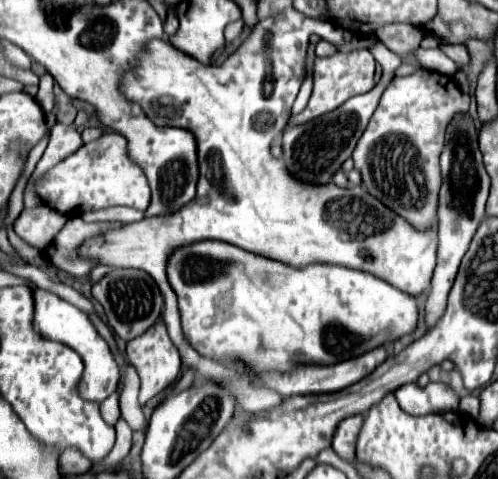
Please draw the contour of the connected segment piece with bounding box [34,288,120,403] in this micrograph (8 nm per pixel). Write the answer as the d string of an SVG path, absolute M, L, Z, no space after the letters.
M37 288L34 291L34 331L48 341L58 341L62 345L72 347L84 361L84 375L80 383L80 395L88 401L104 401L118 385L118 365L110 353L108 343L100 337L96 327L87 314L74 305L61 299L58 295Z

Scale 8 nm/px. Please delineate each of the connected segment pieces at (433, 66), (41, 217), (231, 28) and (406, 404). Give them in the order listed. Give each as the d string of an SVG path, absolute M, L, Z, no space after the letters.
M416 49L414 51L414 59L420 63L420 67L430 69L430 71L438 71L444 75L454 75L456 73L456 65L452 59L448 59L440 49Z
M42 205L30 211L22 211L20 217L14 221L14 231L28 245L46 249L66 221L66 215L60 215L56 209Z
M242 19L230 23L230 25L226 27L226 45L230 45L234 39L238 39L238 37L242 35L242 31L244 31L244 21L242 21Z
M406 383L394 391L400 407L410 415L428 415L428 413L446 413L452 411L454 405L458 409L460 397L450 385L444 383L428 383L420 387L418 383Z

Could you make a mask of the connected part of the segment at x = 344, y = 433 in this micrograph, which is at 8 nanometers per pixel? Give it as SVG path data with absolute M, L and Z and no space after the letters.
M352 415L352 417L346 417L344 421L340 421L340 425L336 427L334 431L334 439L332 439L332 449L352 461L354 457L354 445L356 445L356 439L358 439L358 431L362 427L362 415Z

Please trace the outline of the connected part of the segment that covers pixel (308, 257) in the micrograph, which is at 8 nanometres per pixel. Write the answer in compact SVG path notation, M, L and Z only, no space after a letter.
M286 9L284 13L260 21L254 31L244 39L244 43L224 61L220 67L206 67L206 91L208 93L186 93L186 53L172 47L168 39L150 39L144 43L144 49L140 49L134 57L134 63L120 79L118 89L124 97L128 97L132 103L138 103L142 111L148 115L148 119L156 125L176 125L186 127L196 135L198 141L198 163L200 163L200 181L198 181L198 193L196 197L184 205L182 209L160 215L160 217L148 217L138 223L128 223L122 229L108 231L106 235L88 239L84 247L80 247L80 255L92 257L100 263L112 265L112 267L132 267L142 269L152 275L152 279L158 283L162 295L164 295L164 323L168 327L168 335L176 349L180 351L180 359L184 365L194 365L202 373L202 377L214 377L228 387L236 391L236 401L242 405L248 413L258 413L274 407L274 393L266 387L254 387L254 381L248 381L240 377L240 373L234 373L210 359L202 359L190 343L182 335L182 323L180 323L180 311L176 293L172 291L166 275L168 259L172 257L172 251L192 245L198 241L226 241L230 245L238 245L242 249L248 249L258 255L266 255L270 259L278 259L282 263L288 263L292 267L306 267L310 263L334 263L344 265L360 271L368 271L390 285L410 293L410 295L422 295L430 287L430 279L436 267L436 223L432 227L418 231L408 223L404 217L392 213L380 199L370 195L364 187L338 187L334 183L328 185L304 185L298 183L284 167L280 159L272 159L270 155L270 143L272 139L282 131L286 125L292 103L298 95L300 81L306 69L306 49L308 49L308 37L316 33L321 38L338 47L340 53L348 53L354 49L370 49L378 43L374 35L370 37L352 37L346 41L342 37L342 29L336 23L330 21L318 21L310 19L296 9Z

